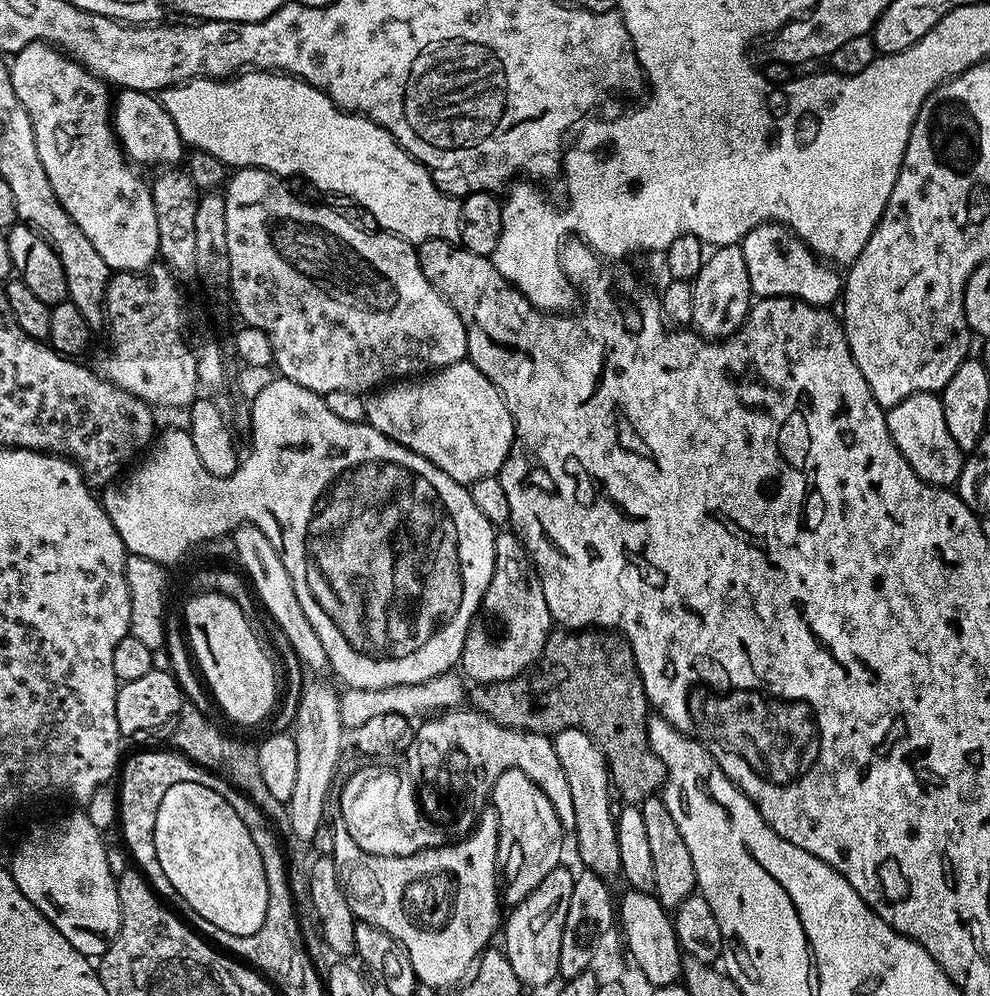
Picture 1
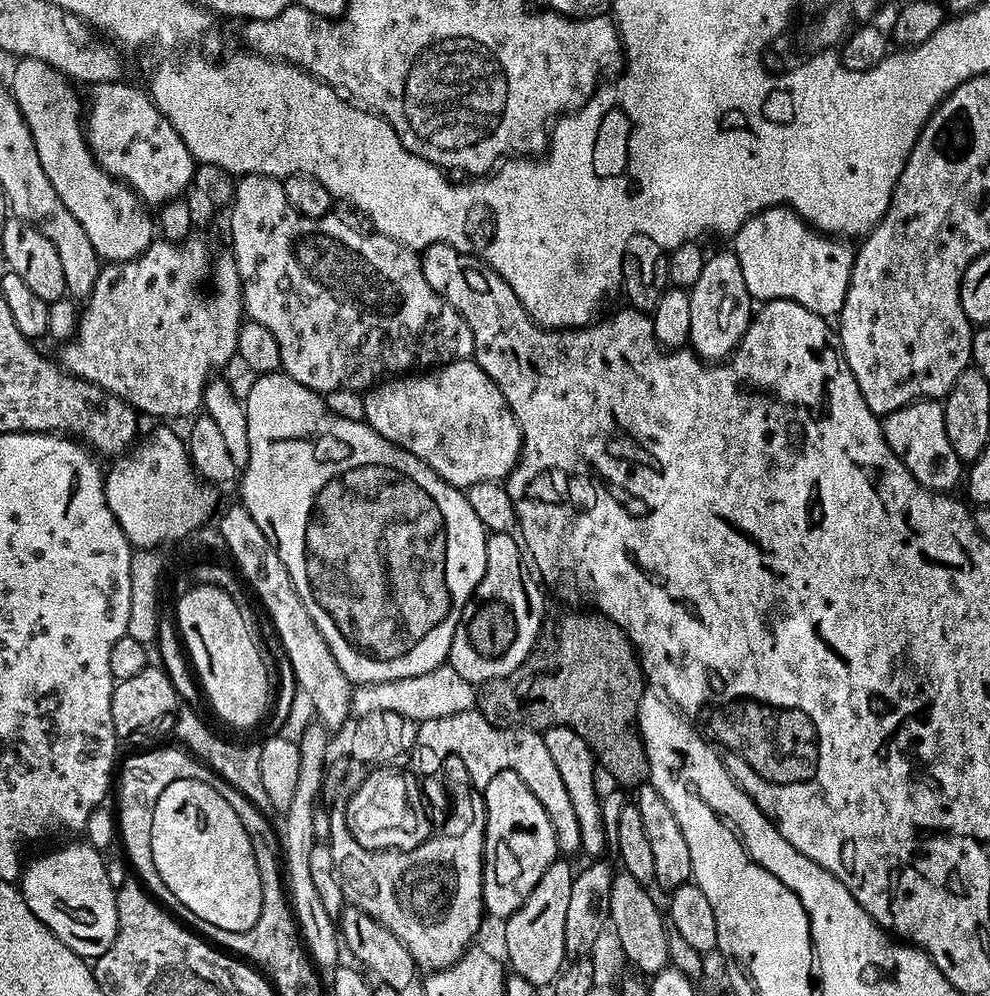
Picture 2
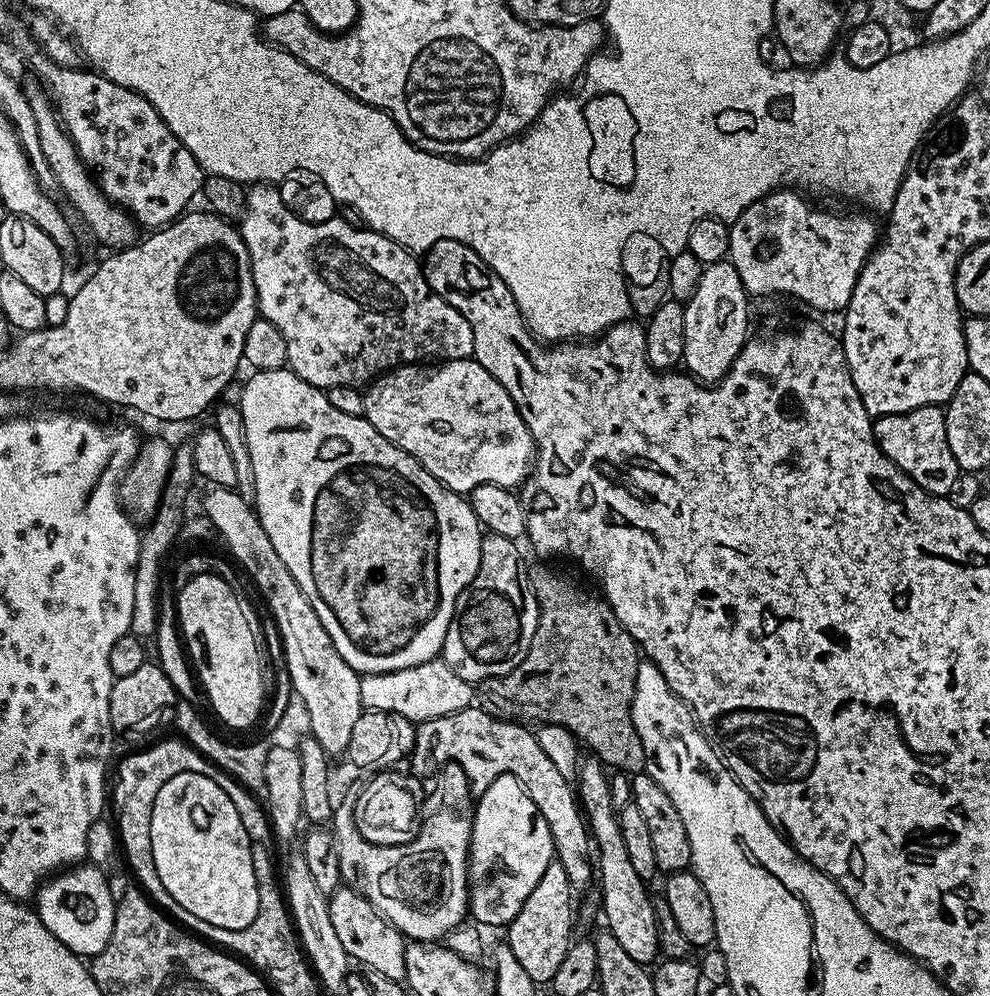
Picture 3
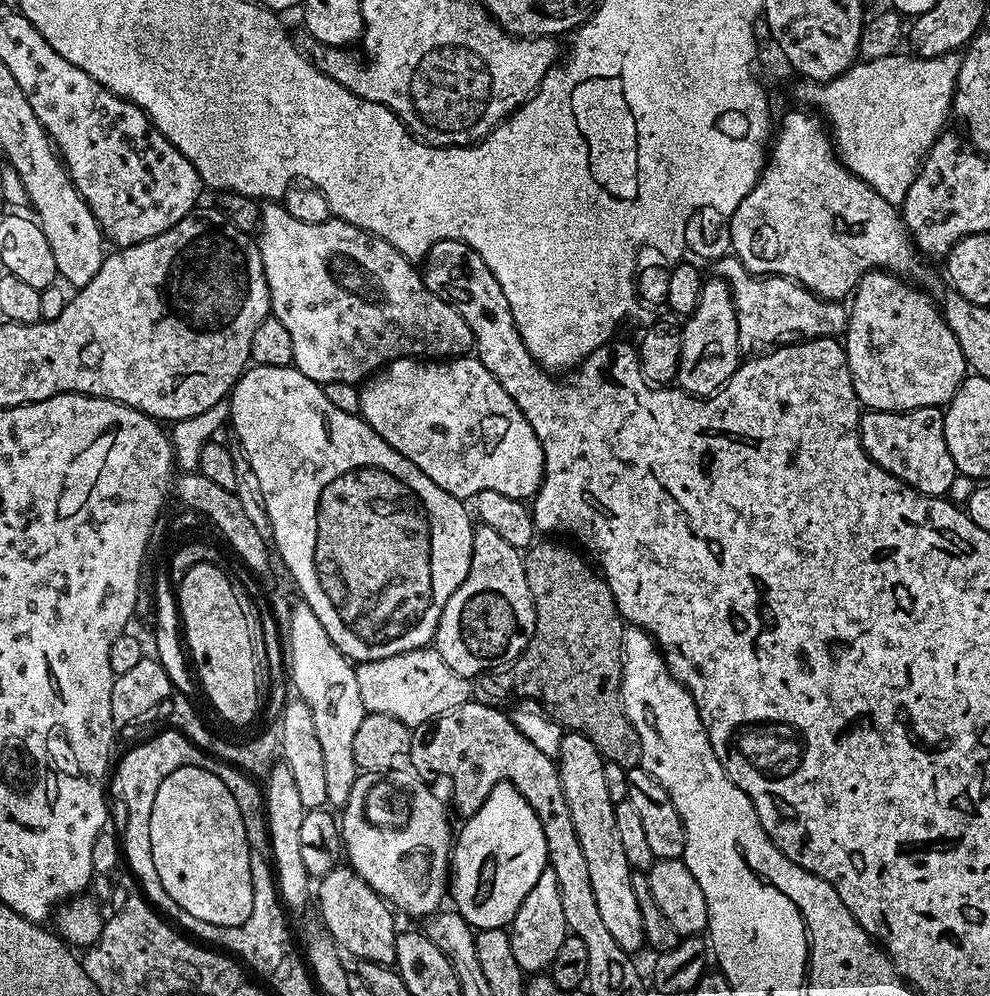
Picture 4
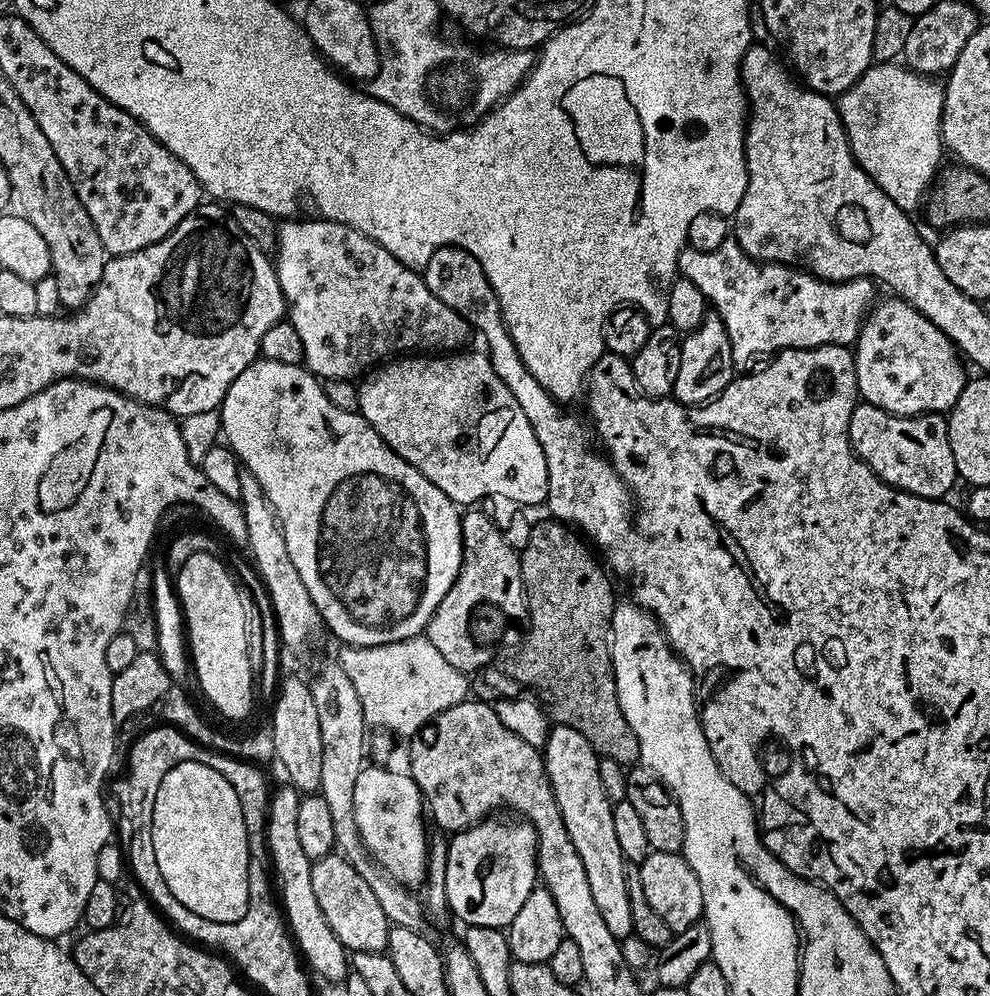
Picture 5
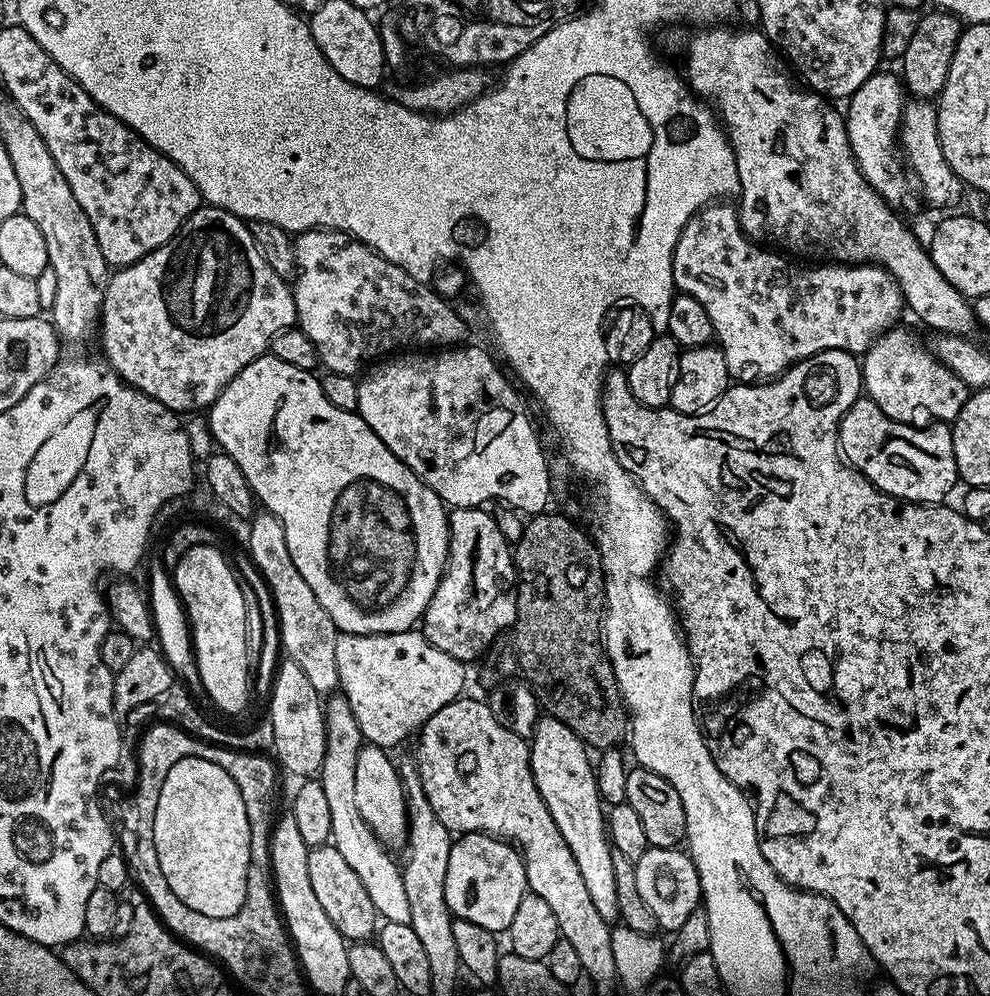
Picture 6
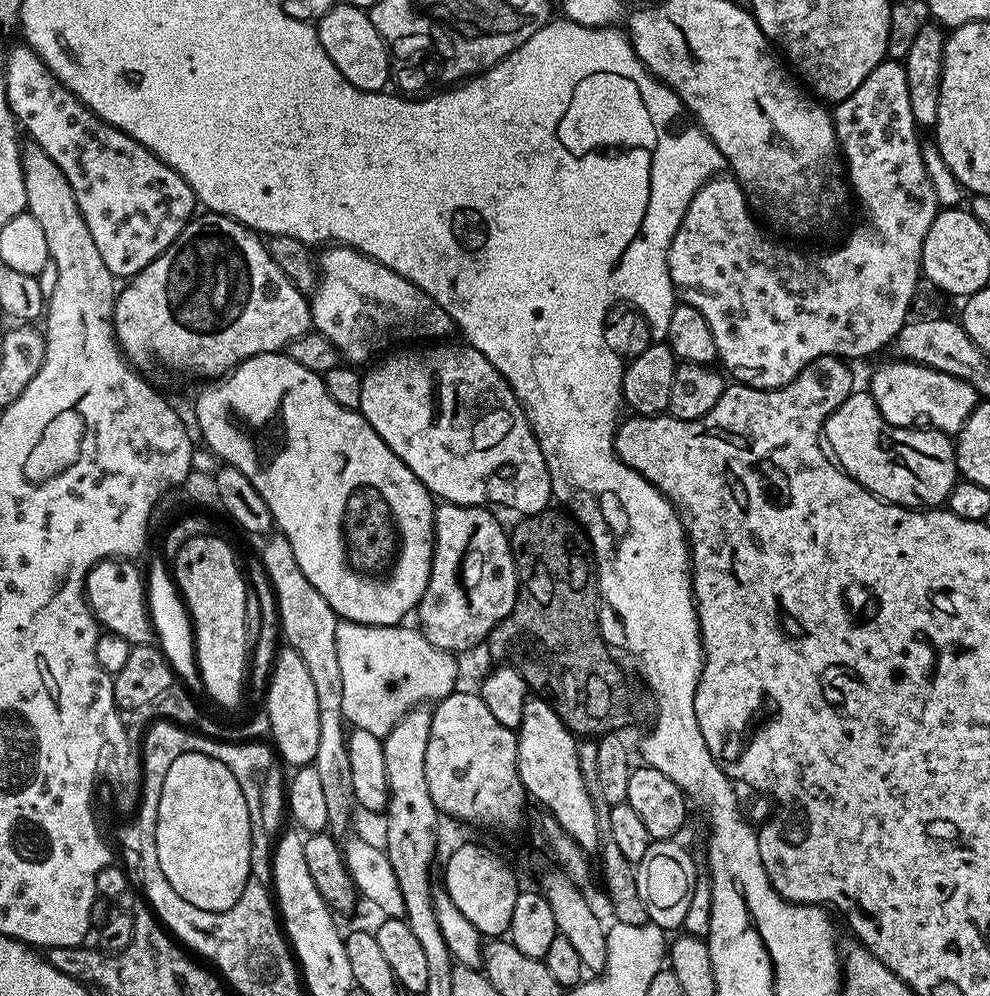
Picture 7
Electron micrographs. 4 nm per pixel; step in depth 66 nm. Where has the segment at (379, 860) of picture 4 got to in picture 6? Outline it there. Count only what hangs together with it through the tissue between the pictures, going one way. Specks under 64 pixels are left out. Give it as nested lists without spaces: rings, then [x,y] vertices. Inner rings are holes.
[[[365,743],[358,754],[358,766],[354,766],[354,787],[358,810],[362,818],[366,818],[370,830],[374,830],[374,834],[384,843],[385,848],[397,850],[396,848],[405,847],[408,838],[408,801],[404,798],[404,786],[397,765],[392,765],[388,756],[391,755],[377,744]]]

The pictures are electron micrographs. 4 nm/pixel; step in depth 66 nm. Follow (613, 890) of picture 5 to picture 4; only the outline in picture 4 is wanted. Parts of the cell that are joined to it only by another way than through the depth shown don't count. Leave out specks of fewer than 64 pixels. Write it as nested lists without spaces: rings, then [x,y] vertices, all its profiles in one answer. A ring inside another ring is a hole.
[[[565,731],[558,757],[560,781],[566,794],[566,806],[570,806],[570,818],[574,820],[574,830],[578,834],[578,842],[582,842],[582,854],[586,858],[586,866],[590,866],[590,882],[594,886],[594,902],[598,902],[598,914],[606,930],[614,937],[614,942],[622,946],[629,954],[636,954],[639,948],[645,947],[644,927],[642,926],[642,910],[638,906],[638,898],[634,896],[633,868],[626,862],[626,853],[622,851],[622,841],[618,839],[618,826],[614,826],[615,804],[610,800],[603,773],[605,759],[598,754],[594,742],[577,732]]]

